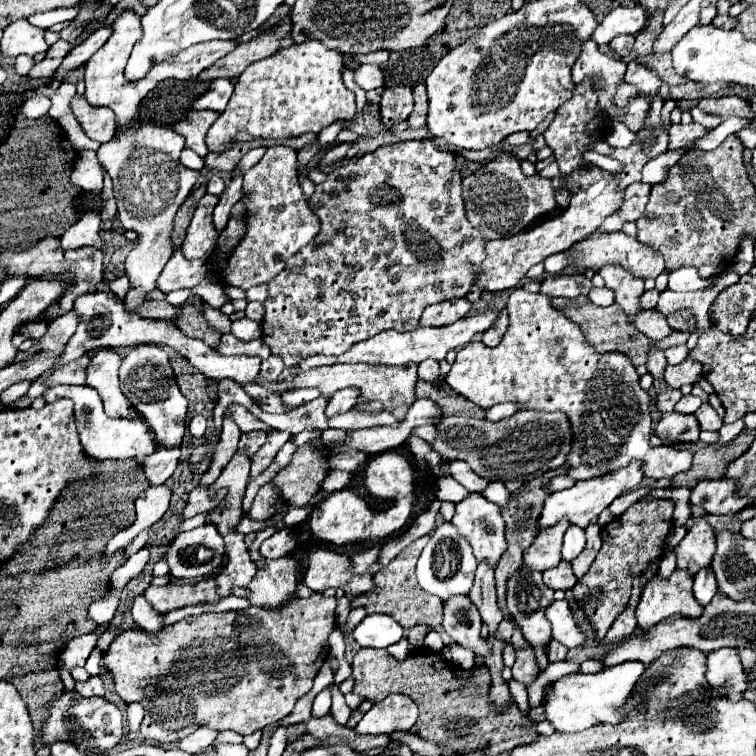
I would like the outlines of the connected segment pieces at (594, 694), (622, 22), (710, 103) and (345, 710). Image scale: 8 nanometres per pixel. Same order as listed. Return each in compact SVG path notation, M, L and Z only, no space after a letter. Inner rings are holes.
M625 661L621 665L615 665L611 669L601 669L593 675L565 675L559 681L553 683L553 691L545 695L545 715L547 721L553 723L553 727L561 733L565 731L583 731L591 725L609 723L617 725L627 719L627 703L631 701L635 687L645 671L645 665L639 661Z
M641 5L635 7L617 7L613 9L595 29L593 39L603 45L609 43L617 35L637 35L641 29L645 29L649 19L649 11Z
M709 97L709 99L701 99L697 107L707 111L707 113L715 113L721 119L727 119L731 115L749 117L749 119L755 117L749 103L745 99L739 99L739 97Z
M331 685L331 693L333 693L331 713L335 715L335 721L337 721L341 727L347 727L347 721L349 721L349 717L351 717L351 709L347 707L345 697L341 695L341 691L339 691L337 685Z

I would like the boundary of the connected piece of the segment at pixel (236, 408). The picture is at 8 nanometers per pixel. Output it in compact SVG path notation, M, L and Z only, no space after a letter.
M231 404L227 410L234 422L237 424L239 429L243 433L248 433L254 430L263 430L265 432L271 431L271 427L262 422L259 419L256 419L244 406L239 404Z

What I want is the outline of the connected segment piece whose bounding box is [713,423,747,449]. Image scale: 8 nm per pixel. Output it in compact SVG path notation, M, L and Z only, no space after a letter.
M731 423L731 425L723 425L723 427L719 429L719 441L713 443L713 447L719 449L721 443L733 443L745 429L747 429L745 425L735 425L735 423Z

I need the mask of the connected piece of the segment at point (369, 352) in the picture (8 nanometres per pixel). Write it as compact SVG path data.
M485 311L473 317L463 317L459 321L455 321L453 325L445 325L445 327L419 327L415 331L407 331L407 333L399 333L399 331L387 331L387 333L379 333L367 341L361 341L359 345L353 345L347 353L339 355L339 357L327 357L327 355L313 355L307 357L299 363L301 371L309 371L315 367L323 367L323 365L335 365L335 363L373 363L373 365L405 365L405 363L421 363L425 359L435 359L435 361L443 361L445 355L457 347L467 345L477 333L487 331L499 317L499 311Z

